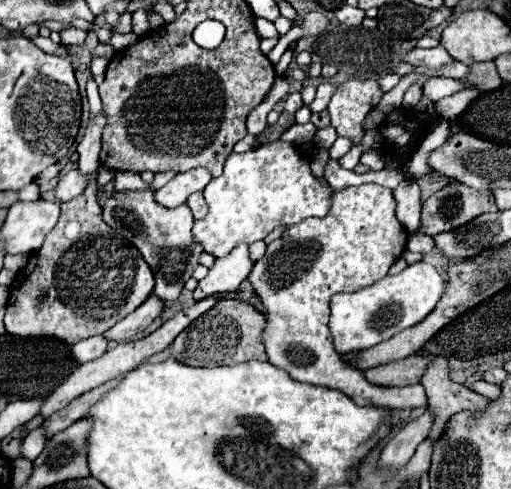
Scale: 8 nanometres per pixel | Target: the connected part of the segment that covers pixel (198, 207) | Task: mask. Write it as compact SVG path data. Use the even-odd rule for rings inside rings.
M198 191L198 193L192 193L186 203L188 203L188 207L192 209L194 219L202 219L202 217L208 213L208 203L206 203L206 199L204 199L204 195L202 195L200 191Z

